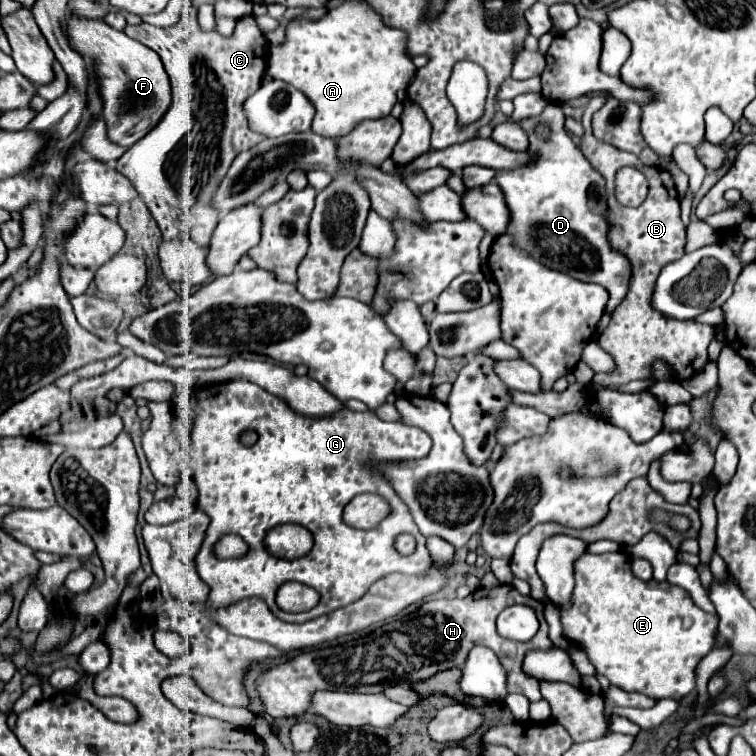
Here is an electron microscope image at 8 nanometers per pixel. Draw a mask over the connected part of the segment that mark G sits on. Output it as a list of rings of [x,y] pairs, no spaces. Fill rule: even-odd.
[[[244,380],[208,384],[208,386],[200,388],[194,394],[194,412],[192,412],[190,420],[192,420],[192,432],[190,432],[188,446],[185,447],[181,441],[186,437],[186,433],[182,433],[182,416],[178,414],[178,406],[176,406],[172,430],[178,436],[179,446],[178,450],[174,452],[174,460],[178,464],[180,480],[188,476],[188,478],[194,478],[194,482],[196,482],[196,504],[192,504],[192,506],[195,507],[198,504],[198,508],[210,516],[206,538],[196,556],[196,572],[198,572],[198,562],[200,562],[200,578],[210,586],[210,596],[208,596],[210,608],[230,606],[232,602],[238,602],[240,598],[256,596],[256,598],[266,600],[272,614],[278,616],[280,620],[300,624],[300,622],[308,622],[312,618],[318,618],[336,608],[356,602],[358,598],[362,598],[368,592],[368,588],[376,580],[380,580],[388,574],[394,574],[394,572],[410,574],[410,576],[426,576],[428,574],[428,570],[432,566],[432,558],[424,546],[426,538],[418,532],[418,526],[414,524],[408,508],[404,506],[404,502],[400,502],[400,498],[388,486],[388,482],[380,474],[370,474],[368,466],[364,466],[370,462],[424,458],[432,448],[432,440],[424,430],[406,426],[402,422],[384,422],[384,420],[376,418],[370,410],[366,410],[366,412],[340,410],[340,412],[328,414],[326,418],[324,416],[310,418],[310,416],[294,412],[282,398],[266,392],[264,388],[260,388],[252,382],[244,382]],[[244,430],[258,432],[258,442],[254,446],[242,446],[238,442],[238,436]],[[364,492],[382,496],[390,506],[388,518],[384,518],[378,526],[374,526],[370,530],[352,528],[342,520],[342,510],[348,504],[348,500],[358,494],[364,494]],[[286,522],[300,524],[312,532],[314,546],[306,556],[296,558],[296,560],[282,560],[282,558],[272,556],[264,548],[262,540],[266,536],[266,530],[276,524],[286,524]],[[230,532],[242,536],[246,540],[246,544],[250,546],[250,552],[248,552],[248,556],[242,556],[238,560],[218,560],[212,554],[212,546],[222,534],[230,534]],[[400,534],[412,534],[416,538],[414,554],[402,556],[394,548],[394,540]],[[286,580],[302,582],[302,584],[318,590],[322,596],[318,606],[314,606],[308,612],[300,612],[300,614],[282,612],[276,606],[274,596],[276,596],[276,588]]]

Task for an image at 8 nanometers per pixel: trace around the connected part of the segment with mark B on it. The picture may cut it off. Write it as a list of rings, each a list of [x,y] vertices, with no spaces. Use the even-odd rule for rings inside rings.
[[[606,95],[594,96],[588,102],[588,106],[584,108],[584,114],[582,114],[584,136],[580,138],[580,152],[606,178],[606,192],[608,192],[608,218],[606,218],[606,222],[610,224],[612,230],[616,228],[616,242],[612,242],[612,246],[630,260],[632,276],[630,276],[630,288],[628,288],[626,298],[616,306],[610,324],[606,326],[606,330],[598,338],[600,348],[606,350],[616,360],[616,372],[614,374],[596,374],[592,378],[592,382],[596,382],[604,388],[614,388],[614,386],[628,384],[632,380],[650,378],[648,368],[658,358],[672,366],[678,380],[690,378],[692,374],[698,374],[704,368],[704,364],[708,362],[706,350],[708,350],[708,344],[716,336],[716,328],[706,326],[706,324],[696,324],[696,322],[680,322],[680,320],[664,318],[656,310],[652,310],[652,306],[650,306],[652,286],[656,284],[660,270],[668,262],[674,262],[676,258],[684,256],[686,226],[680,218],[678,192],[674,190],[672,178],[664,170],[644,168],[634,154],[622,152],[622,150],[618,150],[610,144],[604,144],[592,136],[590,118],[594,114],[594,110],[601,108],[605,102]],[[622,166],[642,168],[642,172],[648,180],[648,186],[650,186],[648,198],[638,208],[620,206],[614,198],[614,174]]]

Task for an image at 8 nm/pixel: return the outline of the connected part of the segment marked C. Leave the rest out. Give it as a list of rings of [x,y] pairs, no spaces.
[[[192,6],[184,10],[182,18],[174,26],[158,28],[142,22],[138,26],[126,26],[124,32],[130,38],[152,48],[162,58],[162,64],[170,76],[174,102],[160,120],[160,124],[152,132],[148,132],[146,138],[142,138],[142,142],[136,142],[136,146],[128,148],[128,152],[118,160],[116,170],[136,184],[138,194],[152,212],[152,216],[164,218],[164,230],[162,230],[164,240],[178,240],[182,232],[182,234],[190,234],[190,238],[196,244],[208,246],[208,238],[218,222],[218,214],[216,210],[208,208],[208,202],[216,186],[220,184],[220,178],[224,178],[228,166],[232,164],[232,158],[236,158],[240,150],[248,150],[256,142],[266,138],[248,128],[248,118],[244,112],[244,102],[260,88],[266,70],[264,36],[258,30],[252,16],[240,18],[232,36],[222,36],[216,30],[206,32],[200,28],[198,10]]]

